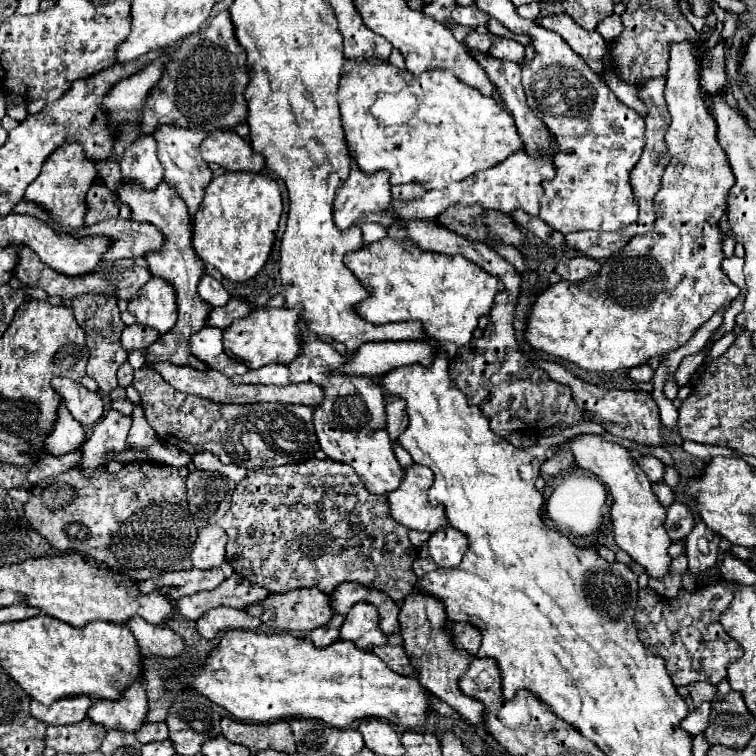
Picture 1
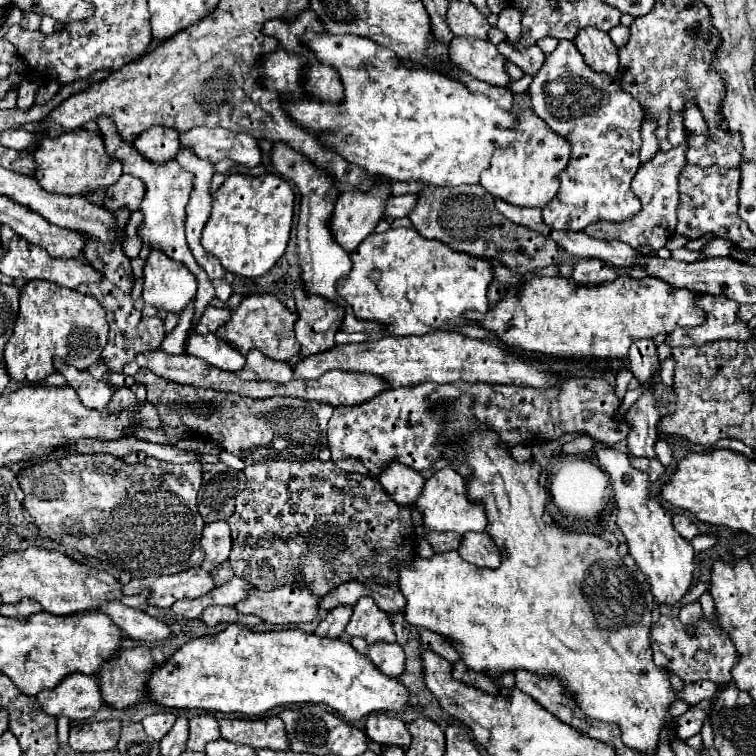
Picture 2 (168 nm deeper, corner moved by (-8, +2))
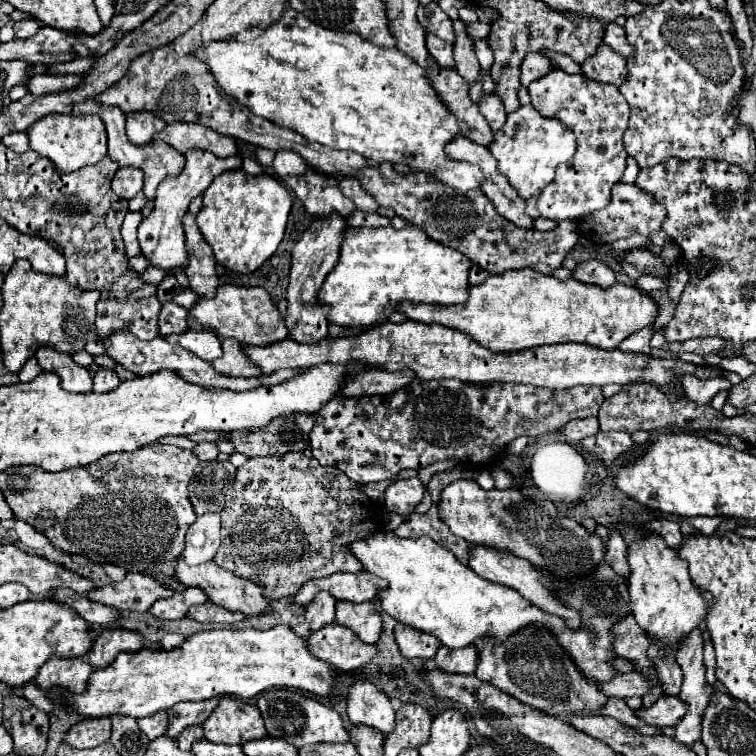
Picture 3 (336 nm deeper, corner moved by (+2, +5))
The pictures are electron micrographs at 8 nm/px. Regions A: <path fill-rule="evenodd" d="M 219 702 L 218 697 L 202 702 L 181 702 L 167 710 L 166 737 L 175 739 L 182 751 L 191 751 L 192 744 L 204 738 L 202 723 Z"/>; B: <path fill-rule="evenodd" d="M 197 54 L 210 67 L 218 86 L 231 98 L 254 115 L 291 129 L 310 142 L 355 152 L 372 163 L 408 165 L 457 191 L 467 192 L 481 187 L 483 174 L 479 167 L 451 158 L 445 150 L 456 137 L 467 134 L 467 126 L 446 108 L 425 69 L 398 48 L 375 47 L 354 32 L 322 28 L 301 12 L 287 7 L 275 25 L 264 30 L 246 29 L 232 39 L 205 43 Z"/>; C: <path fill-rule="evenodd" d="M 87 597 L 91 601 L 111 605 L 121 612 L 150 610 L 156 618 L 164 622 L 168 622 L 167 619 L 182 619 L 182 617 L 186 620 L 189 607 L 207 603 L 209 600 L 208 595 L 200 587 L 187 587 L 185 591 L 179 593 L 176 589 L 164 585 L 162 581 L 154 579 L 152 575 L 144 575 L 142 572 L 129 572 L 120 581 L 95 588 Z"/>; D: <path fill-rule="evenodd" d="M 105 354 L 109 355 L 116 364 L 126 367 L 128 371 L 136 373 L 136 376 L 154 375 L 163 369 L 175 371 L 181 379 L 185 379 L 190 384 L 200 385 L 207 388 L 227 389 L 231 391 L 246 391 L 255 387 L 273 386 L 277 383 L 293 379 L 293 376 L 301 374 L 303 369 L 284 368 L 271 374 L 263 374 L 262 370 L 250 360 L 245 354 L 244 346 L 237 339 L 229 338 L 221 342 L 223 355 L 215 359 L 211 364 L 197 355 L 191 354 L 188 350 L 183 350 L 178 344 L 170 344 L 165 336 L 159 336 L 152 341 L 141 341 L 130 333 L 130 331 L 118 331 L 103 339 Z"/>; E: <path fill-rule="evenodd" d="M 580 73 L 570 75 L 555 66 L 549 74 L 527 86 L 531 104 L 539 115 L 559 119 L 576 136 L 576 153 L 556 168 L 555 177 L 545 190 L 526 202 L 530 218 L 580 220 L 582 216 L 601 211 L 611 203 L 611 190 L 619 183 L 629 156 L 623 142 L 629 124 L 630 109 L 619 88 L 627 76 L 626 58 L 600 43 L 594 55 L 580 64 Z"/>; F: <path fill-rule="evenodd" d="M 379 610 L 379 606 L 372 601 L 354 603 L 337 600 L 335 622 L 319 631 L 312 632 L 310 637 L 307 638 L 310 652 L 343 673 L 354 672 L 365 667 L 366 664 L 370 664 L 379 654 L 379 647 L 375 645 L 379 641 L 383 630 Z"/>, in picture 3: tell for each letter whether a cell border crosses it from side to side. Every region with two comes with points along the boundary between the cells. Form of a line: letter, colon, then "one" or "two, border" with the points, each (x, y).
A: two, border (200, 726), (198, 724), (187, 726), (176, 739)
B: one
C: two, border (178, 593), (165, 598), (159, 598), (150, 609)
D: two, border (212, 364), (219, 373), (227, 376), (251, 377), (262, 375)
E: two, border (582, 74), (597, 82), (607, 82), (618, 88)
F: two, border (335, 622), (349, 628), (363, 642), (374, 644)

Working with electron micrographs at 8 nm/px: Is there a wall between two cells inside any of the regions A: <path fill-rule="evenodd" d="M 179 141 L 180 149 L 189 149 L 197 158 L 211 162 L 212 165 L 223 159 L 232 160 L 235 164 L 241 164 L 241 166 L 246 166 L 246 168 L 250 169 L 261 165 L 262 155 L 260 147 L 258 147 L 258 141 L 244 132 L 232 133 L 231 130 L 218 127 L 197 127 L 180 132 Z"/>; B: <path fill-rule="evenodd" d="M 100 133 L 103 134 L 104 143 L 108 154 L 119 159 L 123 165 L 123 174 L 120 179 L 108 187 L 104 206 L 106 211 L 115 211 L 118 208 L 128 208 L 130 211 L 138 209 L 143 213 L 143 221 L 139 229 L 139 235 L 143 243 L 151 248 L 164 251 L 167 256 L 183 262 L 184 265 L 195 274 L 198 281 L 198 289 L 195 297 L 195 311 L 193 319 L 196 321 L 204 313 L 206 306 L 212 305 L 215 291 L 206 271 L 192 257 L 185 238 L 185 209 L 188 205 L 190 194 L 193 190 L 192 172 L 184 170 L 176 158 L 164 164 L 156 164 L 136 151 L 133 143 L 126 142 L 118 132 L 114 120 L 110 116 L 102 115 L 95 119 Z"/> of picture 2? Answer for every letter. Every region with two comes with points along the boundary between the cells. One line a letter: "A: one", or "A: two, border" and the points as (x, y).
A: one
B: two, border (123, 173), (129, 172), (144, 185), (145, 190), (139, 208)

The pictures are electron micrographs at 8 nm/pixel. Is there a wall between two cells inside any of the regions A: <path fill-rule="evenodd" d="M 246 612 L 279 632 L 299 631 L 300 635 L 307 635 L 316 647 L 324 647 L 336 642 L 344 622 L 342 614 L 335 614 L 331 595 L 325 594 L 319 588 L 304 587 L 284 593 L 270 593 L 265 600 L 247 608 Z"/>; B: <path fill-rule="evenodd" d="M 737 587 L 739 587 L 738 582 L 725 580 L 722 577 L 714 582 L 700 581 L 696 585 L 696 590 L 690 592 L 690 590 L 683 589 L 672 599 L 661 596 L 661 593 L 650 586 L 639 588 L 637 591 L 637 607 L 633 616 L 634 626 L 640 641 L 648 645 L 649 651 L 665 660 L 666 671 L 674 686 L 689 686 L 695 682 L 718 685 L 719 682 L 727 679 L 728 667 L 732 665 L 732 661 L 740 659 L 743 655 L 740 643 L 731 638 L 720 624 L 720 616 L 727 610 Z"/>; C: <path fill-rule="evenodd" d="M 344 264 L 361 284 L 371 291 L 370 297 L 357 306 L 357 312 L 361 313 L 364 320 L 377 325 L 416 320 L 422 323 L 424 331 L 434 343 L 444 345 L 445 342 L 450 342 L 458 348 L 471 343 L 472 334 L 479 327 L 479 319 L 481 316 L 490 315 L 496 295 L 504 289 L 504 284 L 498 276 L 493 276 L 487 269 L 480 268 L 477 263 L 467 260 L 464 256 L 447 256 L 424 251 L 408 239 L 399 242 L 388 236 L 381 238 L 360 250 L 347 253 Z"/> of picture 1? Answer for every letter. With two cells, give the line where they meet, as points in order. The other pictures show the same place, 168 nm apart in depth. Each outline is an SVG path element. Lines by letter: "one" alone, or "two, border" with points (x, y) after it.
A: two, border (335, 614), (323, 626), (312, 629), (307, 635)
B: one
C: one

